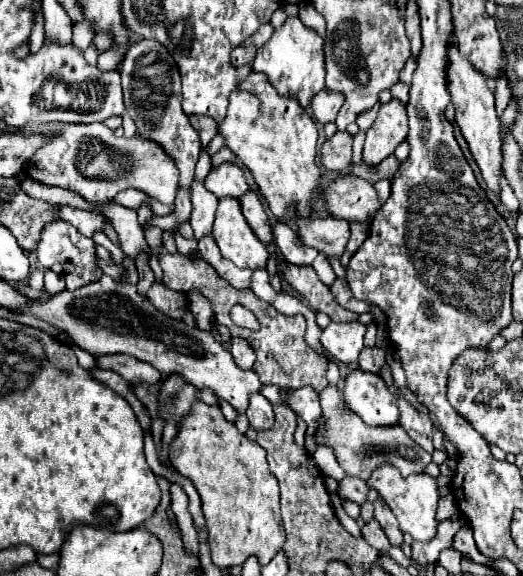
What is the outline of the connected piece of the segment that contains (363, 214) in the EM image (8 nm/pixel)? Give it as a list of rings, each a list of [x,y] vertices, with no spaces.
[[[341,175],[331,185],[323,189],[327,199],[327,211],[333,217],[347,221],[365,221],[373,219],[373,213],[381,207],[373,185],[355,175]]]

